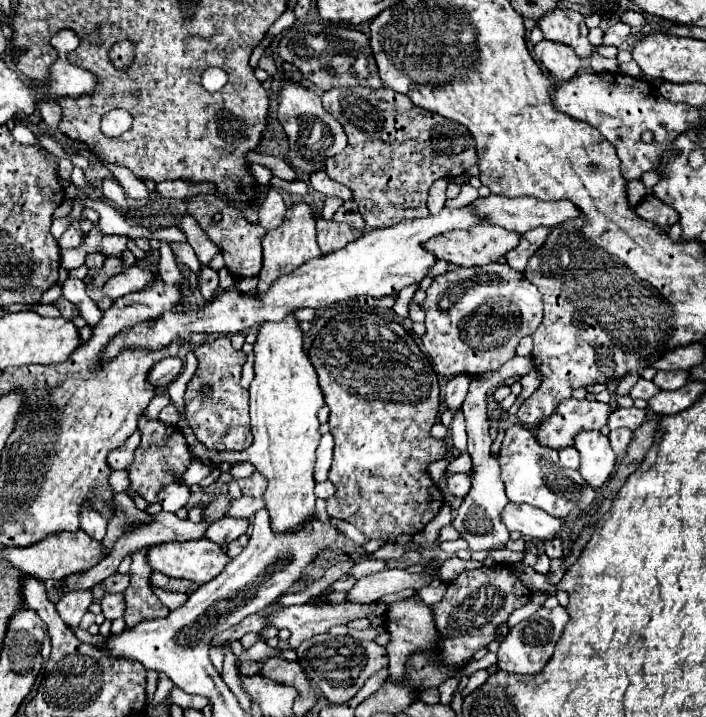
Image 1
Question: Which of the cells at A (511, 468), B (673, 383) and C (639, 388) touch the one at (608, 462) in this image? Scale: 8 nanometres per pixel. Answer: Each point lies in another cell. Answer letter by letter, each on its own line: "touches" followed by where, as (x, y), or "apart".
A: touches (585, 481)
B: apart
C: apart

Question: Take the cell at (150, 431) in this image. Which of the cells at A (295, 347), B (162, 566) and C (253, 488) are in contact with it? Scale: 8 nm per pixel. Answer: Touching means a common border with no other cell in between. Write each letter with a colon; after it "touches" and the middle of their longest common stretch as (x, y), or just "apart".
A: touches (189, 449)
B: apart
C: apart

